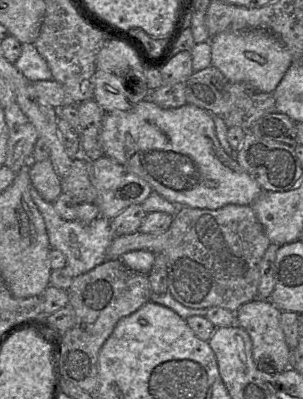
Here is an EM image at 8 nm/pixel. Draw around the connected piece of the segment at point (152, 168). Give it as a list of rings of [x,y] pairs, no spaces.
[[[144,99],[127,111],[104,112],[101,140],[105,156],[146,181],[152,191],[176,206],[216,210],[231,204],[251,205],[263,192],[237,160],[220,145],[212,115],[194,104],[163,108],[151,99]]]

